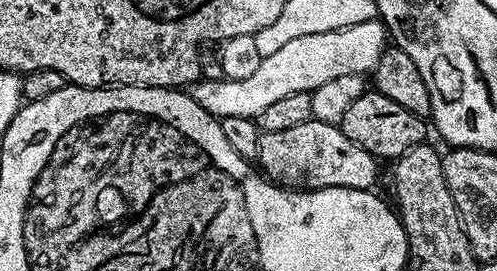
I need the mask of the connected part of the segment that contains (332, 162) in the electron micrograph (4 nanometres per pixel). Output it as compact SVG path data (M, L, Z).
M315 118L304 121L304 125L295 125L293 129L280 129L280 133L262 132L256 163L257 166L262 166L261 174L271 183L296 191L319 191L329 187L369 191L375 186L373 183L378 179L378 167L380 167L379 160L364 149L360 149L356 141L348 141L348 137L344 137L341 126Z

